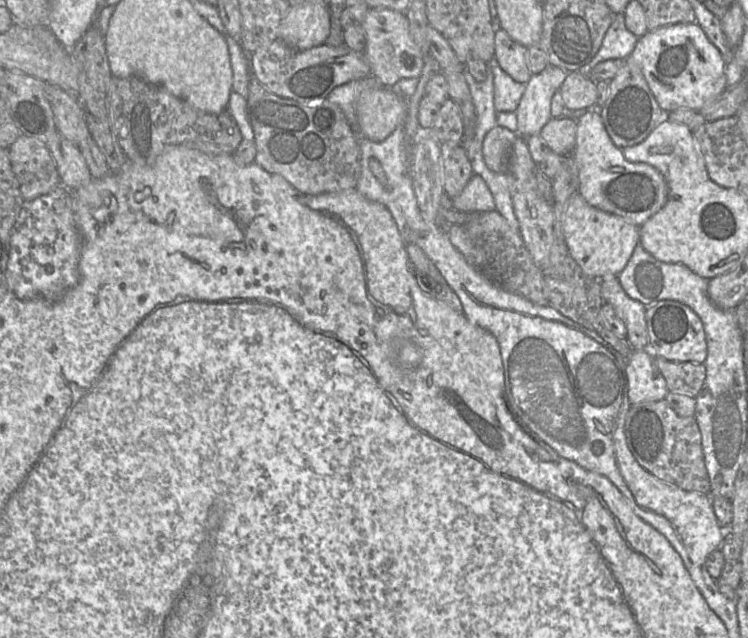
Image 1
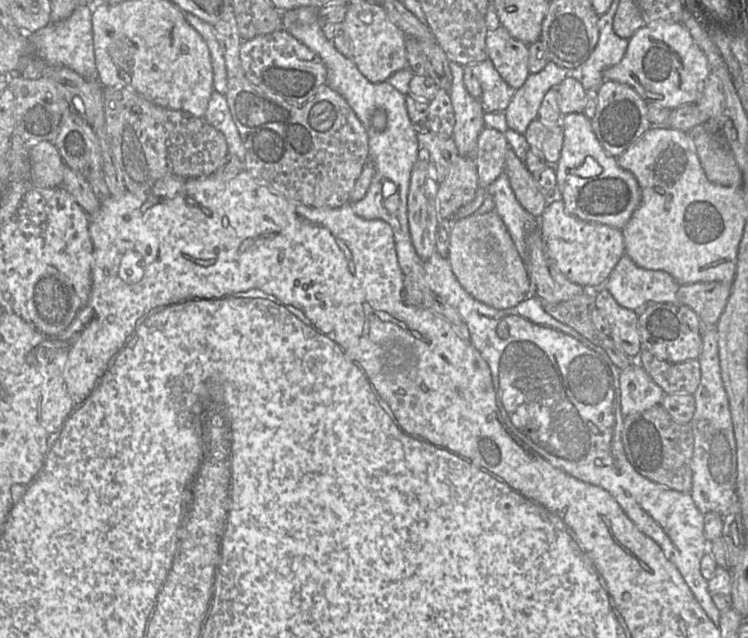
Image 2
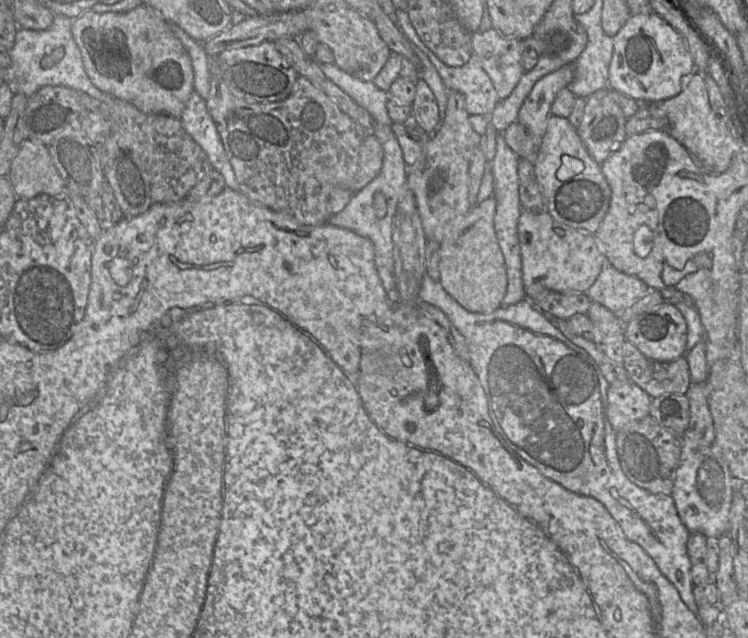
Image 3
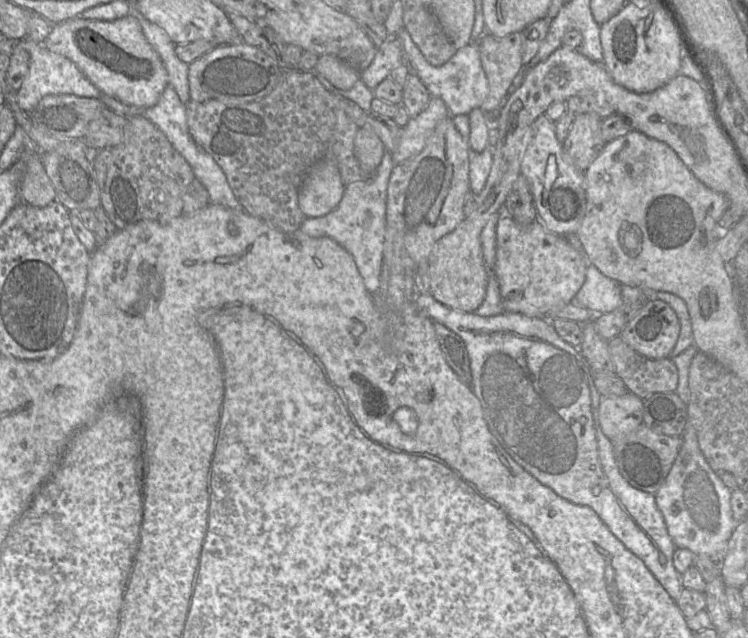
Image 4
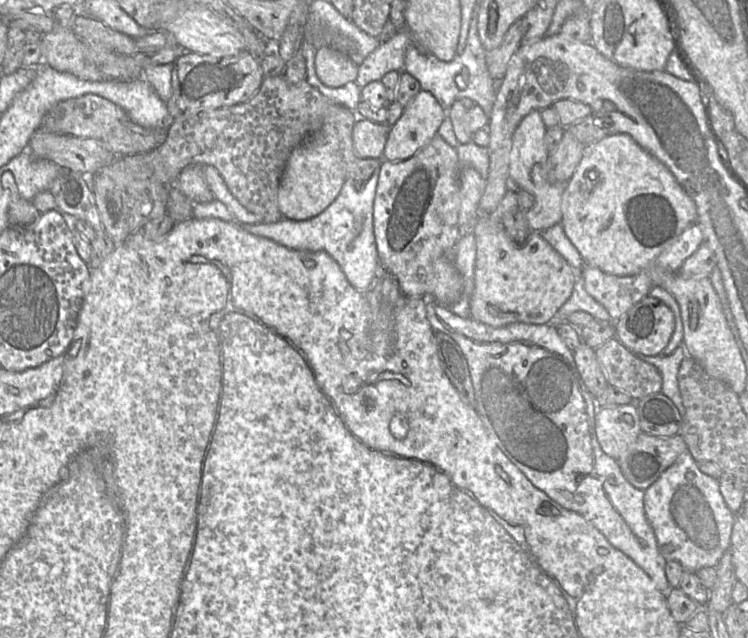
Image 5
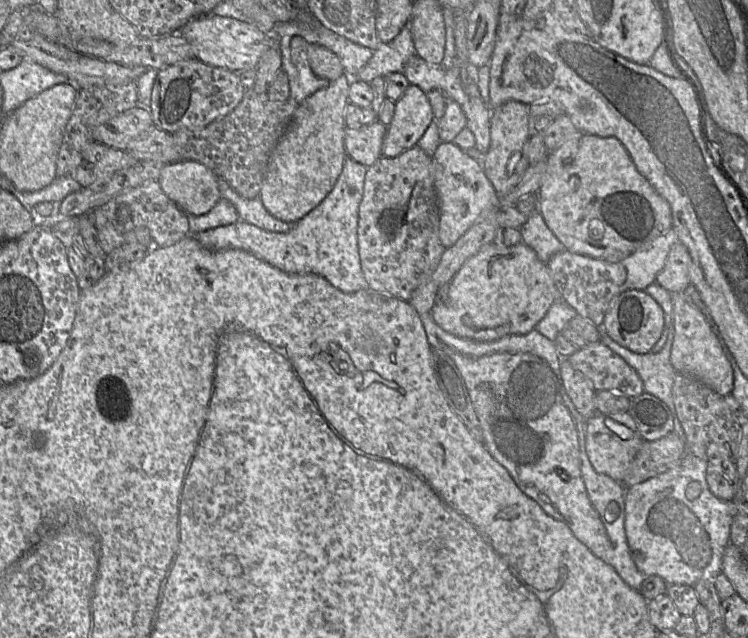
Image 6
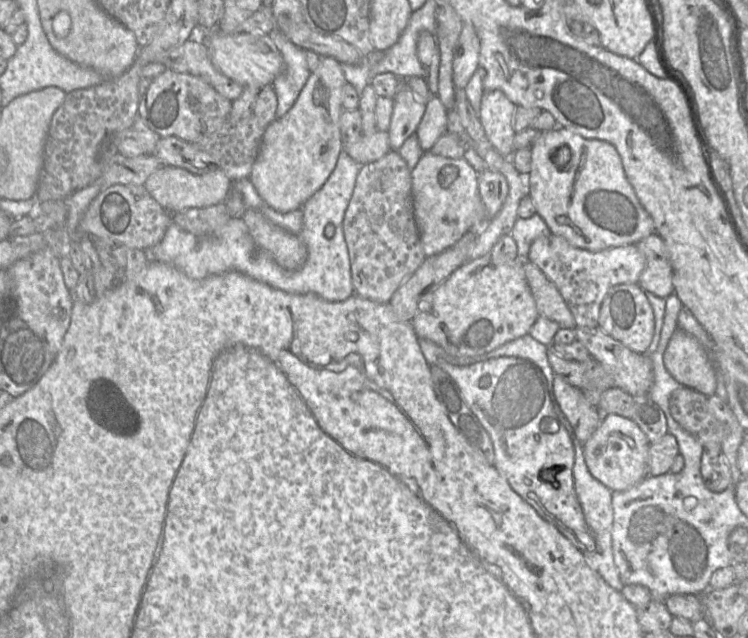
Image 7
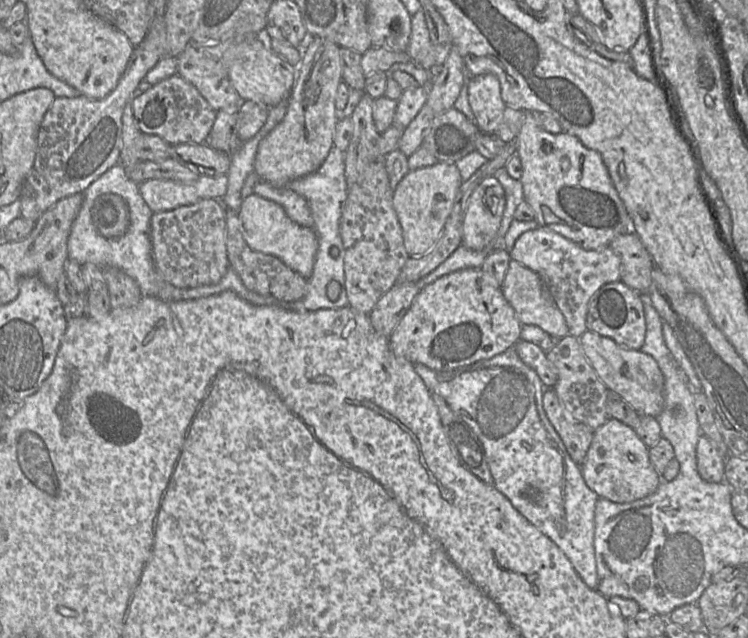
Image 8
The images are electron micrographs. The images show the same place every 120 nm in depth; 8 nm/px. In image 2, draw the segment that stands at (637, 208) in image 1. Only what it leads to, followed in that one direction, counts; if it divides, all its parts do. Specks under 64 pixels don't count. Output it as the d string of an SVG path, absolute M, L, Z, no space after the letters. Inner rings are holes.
M583 112L564 115L560 121L564 140L559 161L554 165L557 196L563 201L565 211L581 220L622 229L641 202L641 190L635 176L622 169L615 157L608 155L596 138L591 121Z

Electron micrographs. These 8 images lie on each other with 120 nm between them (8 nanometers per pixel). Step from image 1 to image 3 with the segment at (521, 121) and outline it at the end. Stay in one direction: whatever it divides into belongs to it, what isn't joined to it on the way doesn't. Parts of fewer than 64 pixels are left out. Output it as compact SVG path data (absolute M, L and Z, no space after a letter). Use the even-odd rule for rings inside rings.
M556 59L552 64L544 64L541 68L537 65L534 70L525 71L512 93L499 101L490 114L491 123L497 131L503 132L509 125L517 121L519 109L538 80L565 64L561 59Z

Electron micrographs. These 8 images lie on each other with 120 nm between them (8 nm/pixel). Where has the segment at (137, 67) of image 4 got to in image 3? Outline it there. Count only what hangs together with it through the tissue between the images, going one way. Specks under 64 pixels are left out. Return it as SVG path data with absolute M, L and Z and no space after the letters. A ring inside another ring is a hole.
M144 4L123 13L89 10L73 20L71 31L81 52L84 69L95 87L131 103L144 113L180 118L194 92L194 73L185 47L159 12Z

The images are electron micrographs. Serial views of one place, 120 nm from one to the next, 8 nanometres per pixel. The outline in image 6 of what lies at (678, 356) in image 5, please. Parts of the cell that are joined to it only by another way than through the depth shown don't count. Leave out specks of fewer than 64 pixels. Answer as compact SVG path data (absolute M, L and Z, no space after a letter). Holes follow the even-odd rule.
M674 326L671 327L667 341L659 352L638 354L614 341L601 328L601 342L623 358L638 373L643 381L644 392L662 400L673 417L677 417L673 402L673 385L676 371L670 361L673 337Z

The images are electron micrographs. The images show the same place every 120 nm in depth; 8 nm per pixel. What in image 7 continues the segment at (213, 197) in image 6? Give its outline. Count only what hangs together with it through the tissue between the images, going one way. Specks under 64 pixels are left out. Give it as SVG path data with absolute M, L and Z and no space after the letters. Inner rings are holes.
M164 165L148 177L144 186L165 210L176 213L189 208L204 208L225 202L231 193L232 182L222 169L194 174L183 168Z

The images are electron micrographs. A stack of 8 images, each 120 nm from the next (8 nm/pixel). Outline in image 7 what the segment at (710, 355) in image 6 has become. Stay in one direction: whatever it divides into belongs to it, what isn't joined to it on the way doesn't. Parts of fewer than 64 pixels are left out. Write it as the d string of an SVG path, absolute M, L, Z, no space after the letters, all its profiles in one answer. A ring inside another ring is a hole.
M676 328L664 352L663 362L681 385L707 397L715 395L718 383L716 369L707 349L692 334Z

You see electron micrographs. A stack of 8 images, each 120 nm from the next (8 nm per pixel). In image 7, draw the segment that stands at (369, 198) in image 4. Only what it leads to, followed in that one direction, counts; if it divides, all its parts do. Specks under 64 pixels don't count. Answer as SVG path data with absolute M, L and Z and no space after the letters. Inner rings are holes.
M342 149L327 181L304 203L303 227L298 235L307 247L308 257L298 270L289 271L281 267L268 252L259 248L242 218L231 218L220 231L207 235L194 235L172 223L163 239L157 245L146 249L145 253L149 261L167 263L195 280L236 271L286 293L312 293L331 302L347 300L355 292L343 219L360 167L361 165Z

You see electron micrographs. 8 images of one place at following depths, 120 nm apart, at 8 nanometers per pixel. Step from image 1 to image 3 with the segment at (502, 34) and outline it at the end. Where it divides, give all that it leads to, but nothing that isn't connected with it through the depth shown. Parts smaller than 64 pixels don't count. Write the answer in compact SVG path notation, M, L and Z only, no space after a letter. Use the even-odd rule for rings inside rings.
M493 28L472 34L472 48L490 77L499 101L507 98L523 73L523 41L508 38Z

